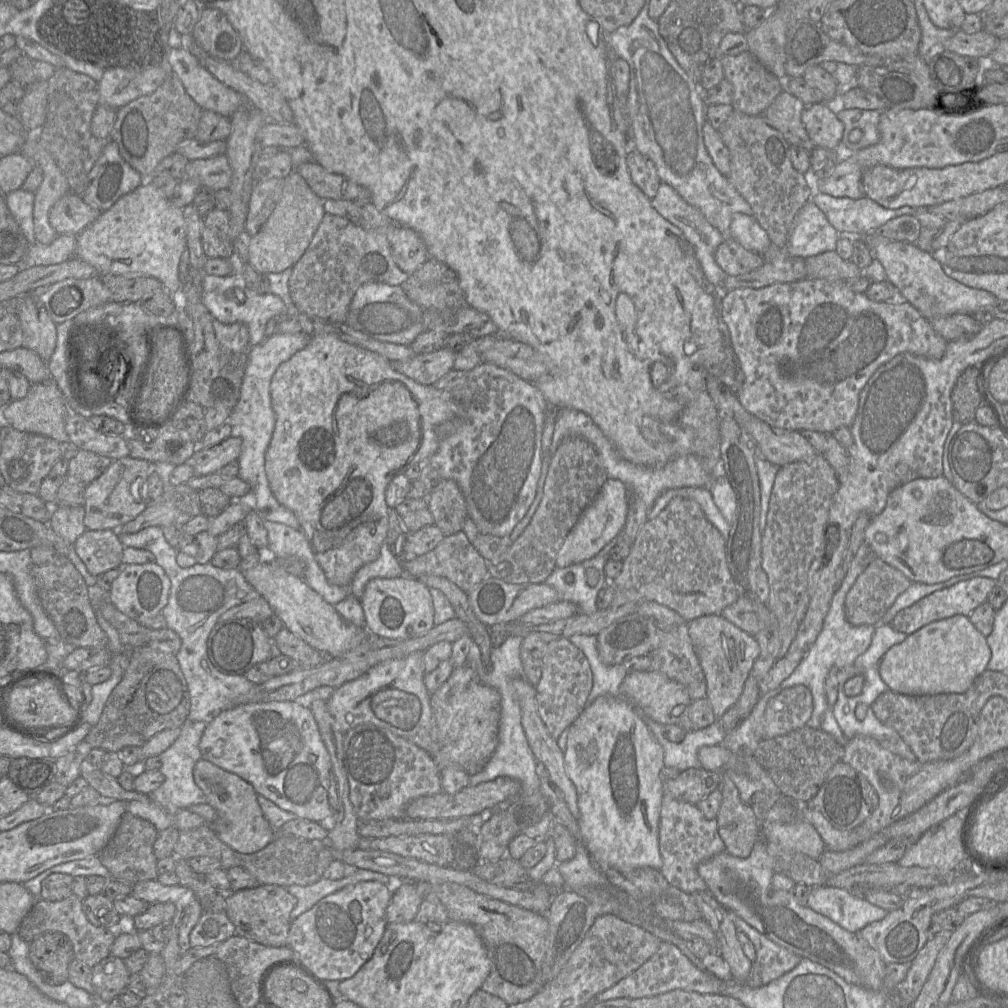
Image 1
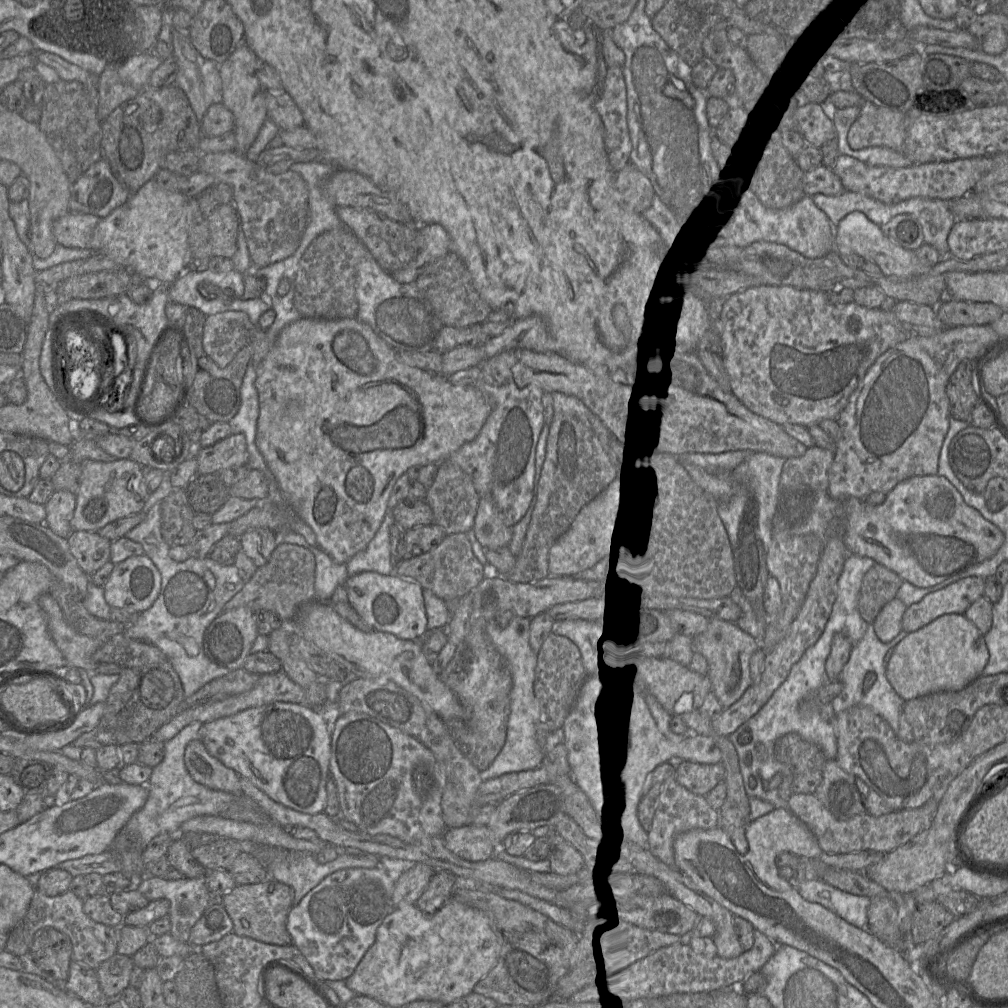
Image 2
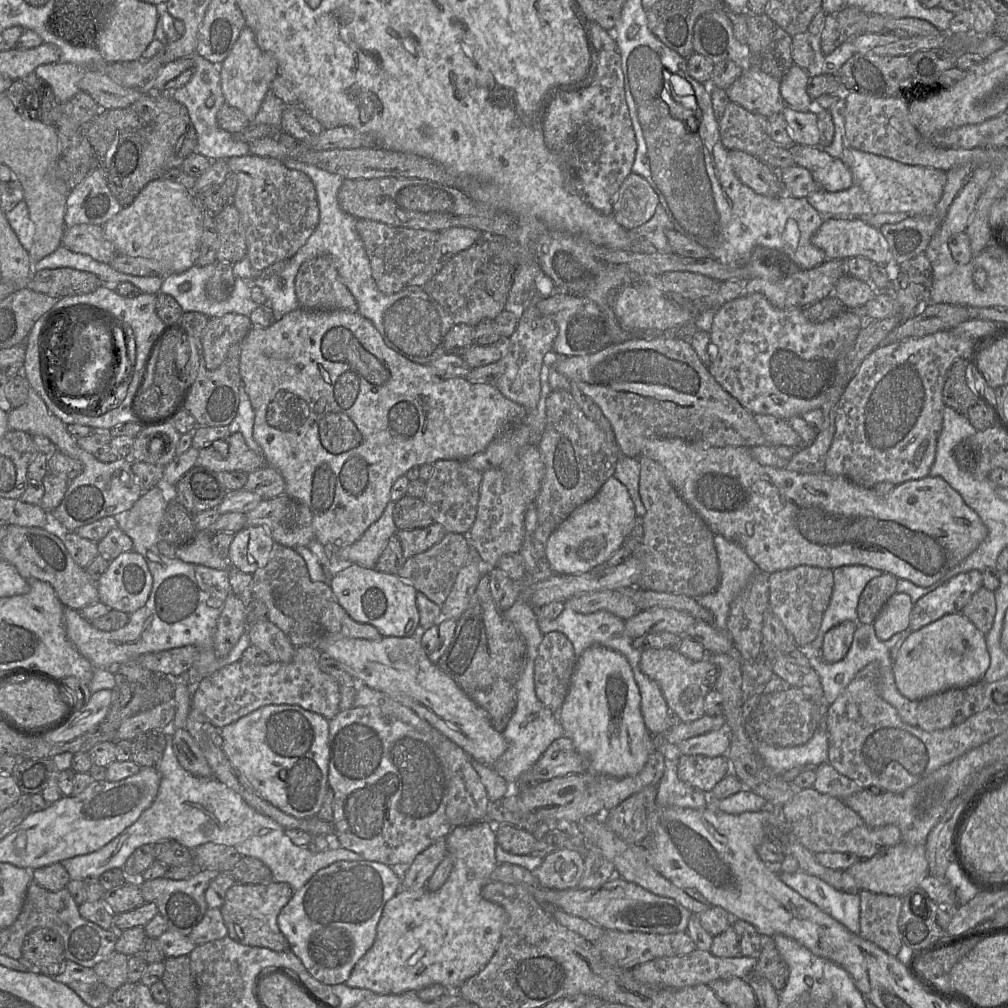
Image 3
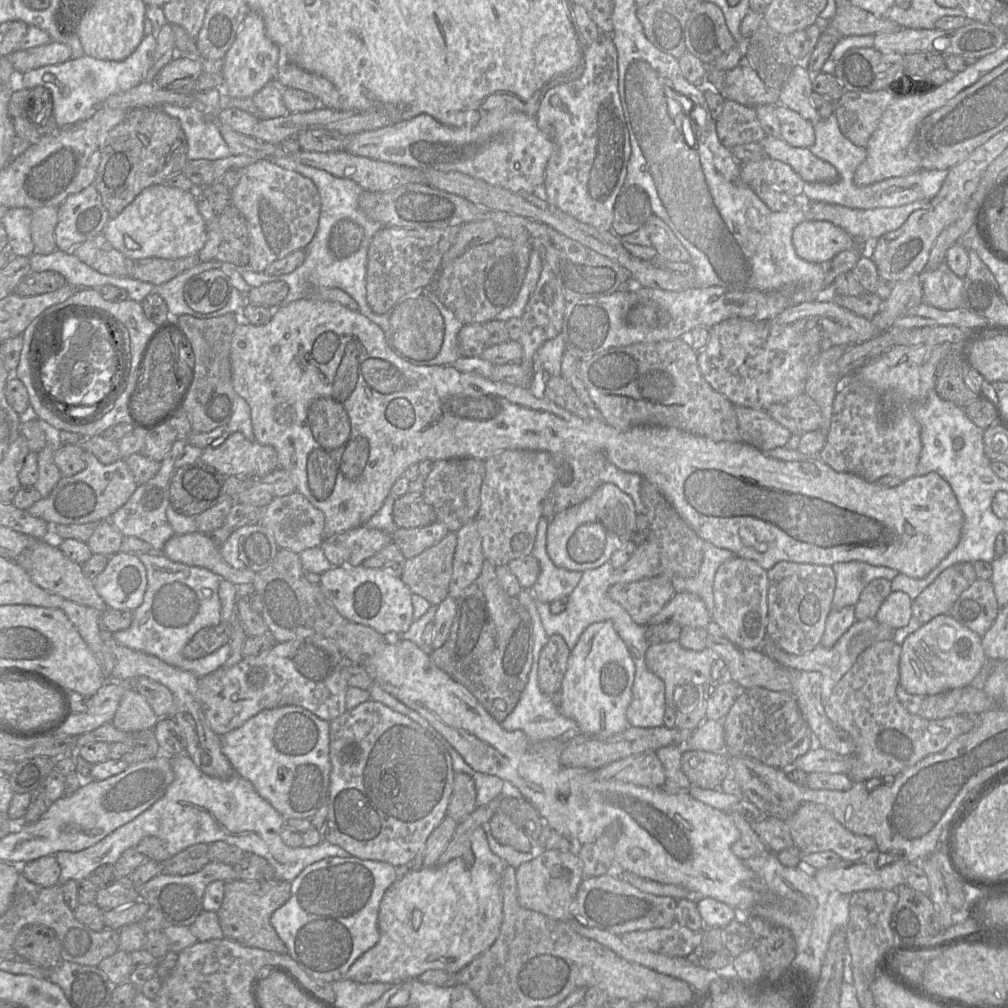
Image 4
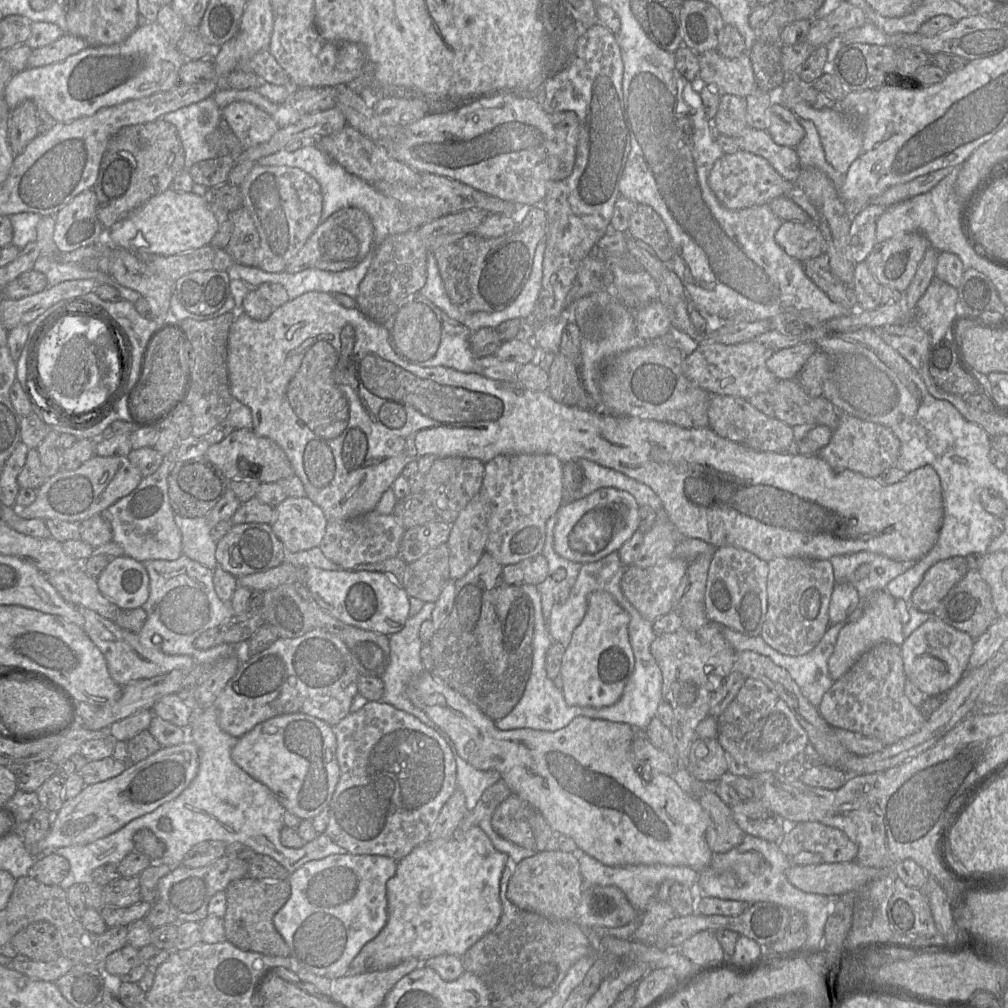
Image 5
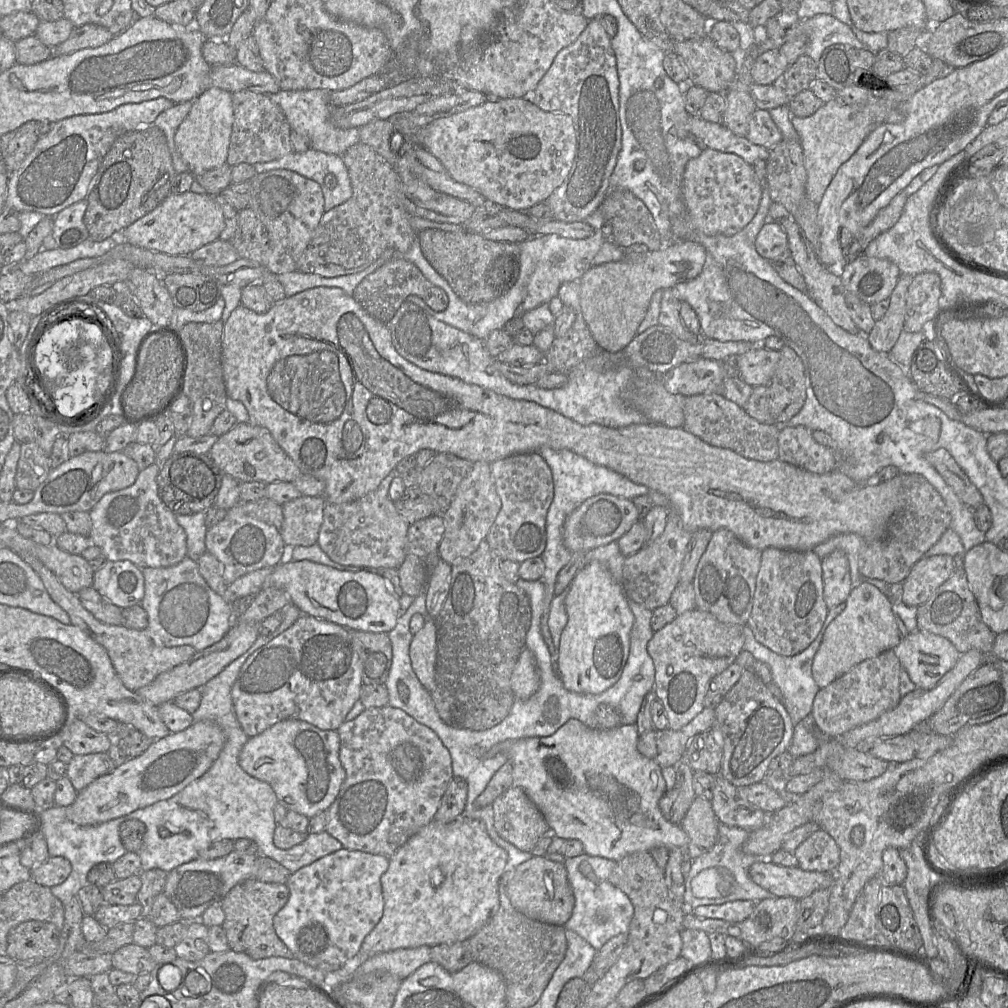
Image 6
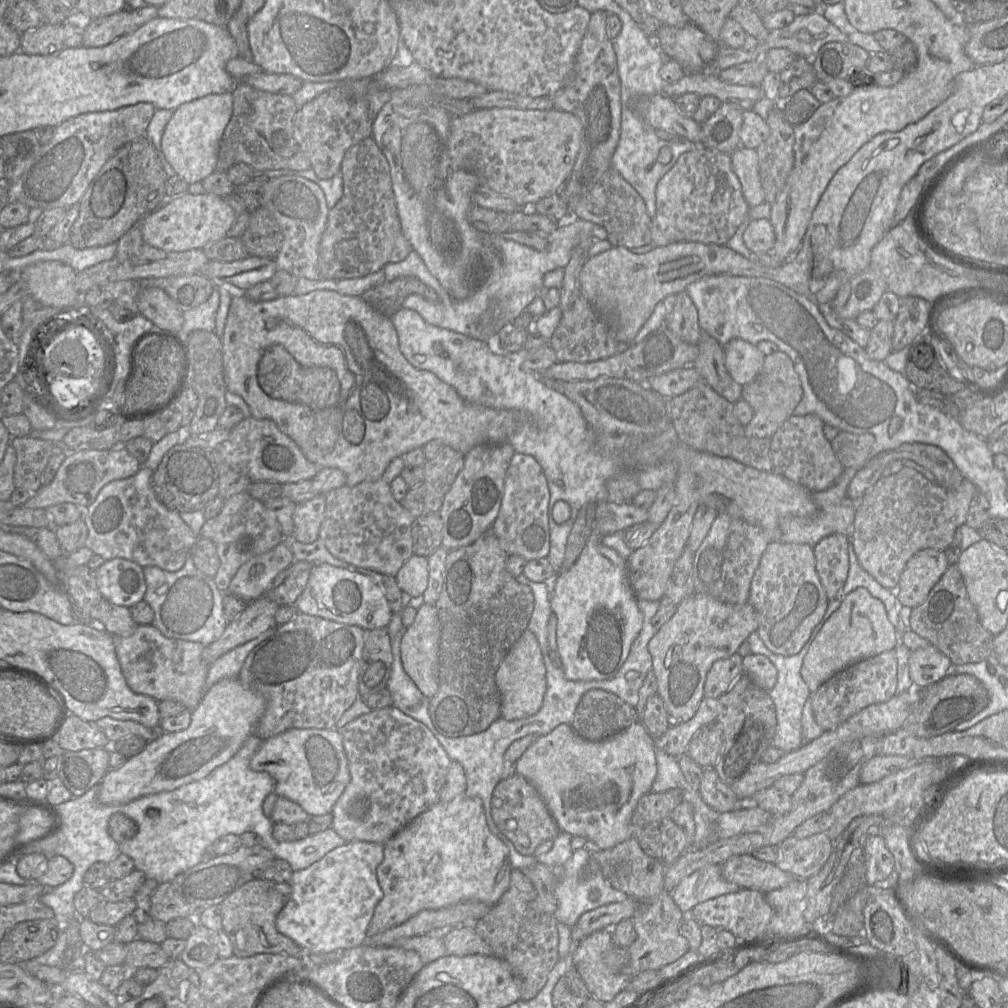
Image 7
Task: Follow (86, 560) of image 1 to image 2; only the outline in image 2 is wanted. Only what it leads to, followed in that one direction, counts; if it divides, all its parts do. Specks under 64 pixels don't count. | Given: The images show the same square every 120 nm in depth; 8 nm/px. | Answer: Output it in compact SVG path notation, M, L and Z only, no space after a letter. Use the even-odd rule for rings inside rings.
M73 531L67 541L79 567L89 576L111 561L112 541L97 532Z

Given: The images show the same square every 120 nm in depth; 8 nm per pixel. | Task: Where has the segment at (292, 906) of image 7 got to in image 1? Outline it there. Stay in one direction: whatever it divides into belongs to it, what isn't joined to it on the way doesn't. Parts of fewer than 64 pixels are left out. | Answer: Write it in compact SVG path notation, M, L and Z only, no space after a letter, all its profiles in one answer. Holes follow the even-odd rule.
M365 881L348 885L340 891L328 895L310 910L291 922L288 946L302 964L324 980L343 981L353 977L372 957L387 928L387 907L392 892L383 883Z

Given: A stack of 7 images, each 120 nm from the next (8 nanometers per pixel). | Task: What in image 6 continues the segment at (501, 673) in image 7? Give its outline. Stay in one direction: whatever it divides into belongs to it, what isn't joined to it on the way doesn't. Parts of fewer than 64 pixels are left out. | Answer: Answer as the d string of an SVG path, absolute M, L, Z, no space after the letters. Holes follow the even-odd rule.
M525 647L511 675L511 689L515 699L527 700L540 686L540 676L531 650Z

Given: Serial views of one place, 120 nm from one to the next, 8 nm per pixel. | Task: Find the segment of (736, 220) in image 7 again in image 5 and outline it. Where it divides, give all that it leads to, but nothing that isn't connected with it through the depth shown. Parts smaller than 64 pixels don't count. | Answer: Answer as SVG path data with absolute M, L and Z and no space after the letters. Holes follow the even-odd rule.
M743 150L733 154L724 153L714 163L708 176L708 185L721 205L730 210L768 205L772 199L789 196L795 189L794 183L784 179L767 160Z

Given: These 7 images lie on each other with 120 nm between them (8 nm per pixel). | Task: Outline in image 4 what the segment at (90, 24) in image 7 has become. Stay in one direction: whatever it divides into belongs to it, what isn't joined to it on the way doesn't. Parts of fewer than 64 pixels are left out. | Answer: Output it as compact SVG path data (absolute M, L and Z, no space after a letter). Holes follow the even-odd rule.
M51 40L47 44L26 50L17 49L8 57L14 69L24 74L43 66L63 63L69 60L72 54L66 44Z

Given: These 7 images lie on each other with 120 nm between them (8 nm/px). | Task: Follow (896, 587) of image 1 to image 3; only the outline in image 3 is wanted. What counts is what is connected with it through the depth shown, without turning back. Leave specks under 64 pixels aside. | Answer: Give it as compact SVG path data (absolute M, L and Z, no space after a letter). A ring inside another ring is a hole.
M883 572L866 584L857 604L860 623L873 624L885 603L896 593L897 579L895 575Z

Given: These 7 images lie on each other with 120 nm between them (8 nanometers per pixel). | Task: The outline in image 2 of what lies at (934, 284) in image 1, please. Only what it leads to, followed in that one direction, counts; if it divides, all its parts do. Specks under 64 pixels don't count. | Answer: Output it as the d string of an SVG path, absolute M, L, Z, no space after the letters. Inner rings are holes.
M858 211L846 215L835 228L835 251L856 253L863 259L871 260L880 267L884 276L890 277L912 278L928 272L933 267L921 263L914 251L907 250L891 241L883 234L880 226Z

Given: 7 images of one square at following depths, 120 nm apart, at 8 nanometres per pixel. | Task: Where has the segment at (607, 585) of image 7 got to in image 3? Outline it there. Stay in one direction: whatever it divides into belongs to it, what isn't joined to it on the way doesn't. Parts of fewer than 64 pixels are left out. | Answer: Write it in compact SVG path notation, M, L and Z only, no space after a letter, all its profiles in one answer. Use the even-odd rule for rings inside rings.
M594 644L578 657L569 689L559 713L564 736L569 737L575 749L589 761L589 771L615 778L634 776L656 751L654 736L645 726L641 712L641 695L627 659L617 651Z

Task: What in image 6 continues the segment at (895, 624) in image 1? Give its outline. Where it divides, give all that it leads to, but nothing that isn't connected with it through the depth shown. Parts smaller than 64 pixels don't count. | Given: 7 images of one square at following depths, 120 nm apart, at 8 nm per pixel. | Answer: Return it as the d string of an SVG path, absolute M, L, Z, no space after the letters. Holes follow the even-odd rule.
M924 556L910 569L902 582L902 602L918 607L950 577L955 569L953 556Z

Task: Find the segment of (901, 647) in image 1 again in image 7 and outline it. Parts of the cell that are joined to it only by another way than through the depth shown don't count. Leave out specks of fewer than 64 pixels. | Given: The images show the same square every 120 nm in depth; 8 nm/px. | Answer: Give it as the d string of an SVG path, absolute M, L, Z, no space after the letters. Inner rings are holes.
M934 645L911 651L909 674L916 687L927 687L942 680L952 672L952 668L949 657Z

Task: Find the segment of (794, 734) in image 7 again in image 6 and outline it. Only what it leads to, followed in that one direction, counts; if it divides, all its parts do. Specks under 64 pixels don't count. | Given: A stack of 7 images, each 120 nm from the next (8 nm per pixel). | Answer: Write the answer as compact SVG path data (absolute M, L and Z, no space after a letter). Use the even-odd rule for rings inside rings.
M841 603L829 609L827 617L817 637L805 650L793 656L783 656L773 652L755 639L753 632L748 626L744 626L745 642L743 650L750 652L756 660L762 661L770 667L772 683L779 688L781 692L781 701L794 725L798 724L800 721L809 719L813 700L817 692L820 690L812 676L813 659L821 645L826 628L844 609L845 603Z

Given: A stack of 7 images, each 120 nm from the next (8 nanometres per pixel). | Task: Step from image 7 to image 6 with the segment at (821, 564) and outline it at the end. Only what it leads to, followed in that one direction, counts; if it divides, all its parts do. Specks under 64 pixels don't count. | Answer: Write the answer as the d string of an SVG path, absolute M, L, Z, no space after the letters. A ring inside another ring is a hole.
M834 550L821 560L823 596L828 609L845 603L851 592L849 561L844 551Z

